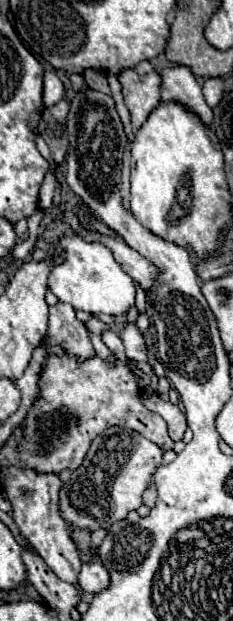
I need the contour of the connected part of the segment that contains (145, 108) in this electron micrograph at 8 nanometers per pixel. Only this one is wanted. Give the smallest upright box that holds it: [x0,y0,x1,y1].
[118,68,160,130]

